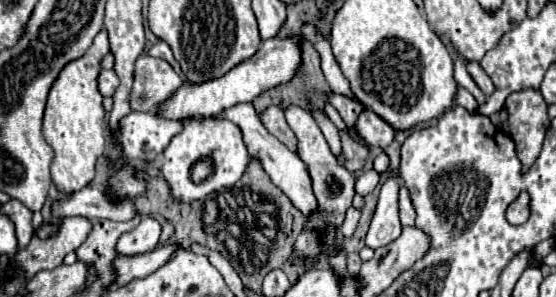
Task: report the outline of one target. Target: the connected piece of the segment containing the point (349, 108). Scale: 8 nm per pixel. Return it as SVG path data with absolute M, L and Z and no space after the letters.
M331 94L331 104L335 106L335 110L339 110L339 114L341 114L343 122L347 124L347 128L349 128L349 132L351 132L353 140L357 140L359 144L363 144L363 146L365 146L367 142L357 134L357 128L355 128L357 116L361 114L363 106L361 106L361 104L357 104L357 102L353 102L353 100L349 100L349 98L345 98L345 96L339 96L339 94Z

